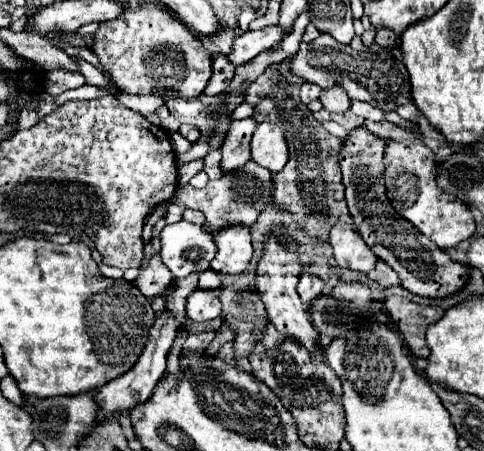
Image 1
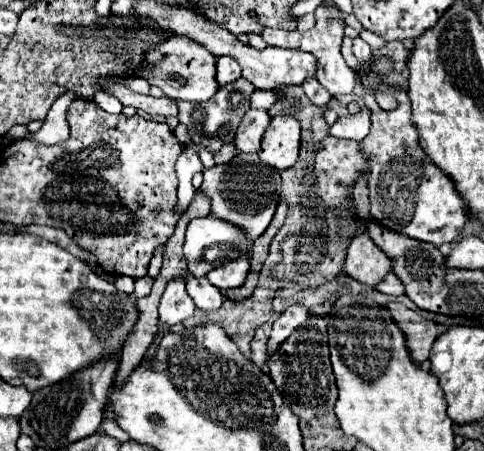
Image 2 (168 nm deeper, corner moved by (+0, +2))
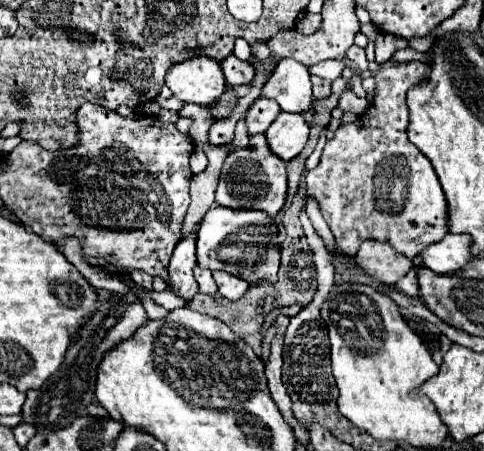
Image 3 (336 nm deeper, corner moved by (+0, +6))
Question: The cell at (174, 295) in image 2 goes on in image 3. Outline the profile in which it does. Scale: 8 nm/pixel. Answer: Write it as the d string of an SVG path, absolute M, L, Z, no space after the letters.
M196 232L182 238L172 254L168 272L170 272L170 290L182 296L184 300L192 300L198 294L196 280L192 276L192 268L196 266Z

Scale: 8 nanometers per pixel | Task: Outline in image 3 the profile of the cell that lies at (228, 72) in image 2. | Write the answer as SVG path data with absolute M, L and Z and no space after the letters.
M234 54L228 56L224 62L222 62L222 72L226 76L226 82L236 86L236 84L248 84L252 82L254 74L252 74L252 66L248 66L248 62L242 62L238 60Z

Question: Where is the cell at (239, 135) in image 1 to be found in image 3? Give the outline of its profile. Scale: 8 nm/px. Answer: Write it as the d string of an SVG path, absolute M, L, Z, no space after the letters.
M260 96L248 110L248 118L246 118L248 134L260 134L260 132L268 130L268 126L276 120L276 114L280 114L280 112L282 110L276 102Z

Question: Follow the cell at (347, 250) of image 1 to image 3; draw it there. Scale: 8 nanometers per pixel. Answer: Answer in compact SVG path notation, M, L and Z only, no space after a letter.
M366 240L358 254L356 254L356 262L360 268L364 268L366 274L370 274L372 278L394 286L402 276L408 274L408 270L414 266L414 260L392 250L388 244L384 242L376 242L376 240Z

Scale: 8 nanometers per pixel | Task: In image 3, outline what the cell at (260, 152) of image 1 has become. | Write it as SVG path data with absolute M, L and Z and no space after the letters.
M280 112L266 130L270 150L284 162L290 162L302 152L308 140L308 124L300 114Z

